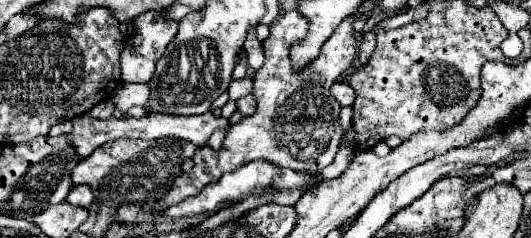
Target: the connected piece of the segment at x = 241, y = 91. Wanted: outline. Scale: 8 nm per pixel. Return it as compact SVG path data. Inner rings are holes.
M240 79L240 81L232 81L228 87L228 97L230 101L238 101L240 97L246 97L252 93L252 81L248 79Z

